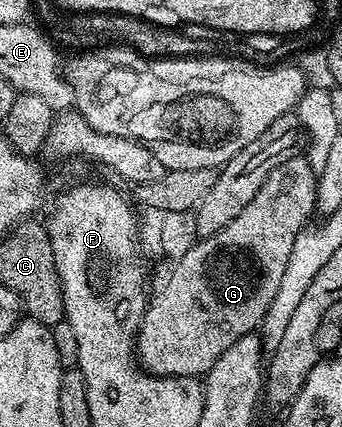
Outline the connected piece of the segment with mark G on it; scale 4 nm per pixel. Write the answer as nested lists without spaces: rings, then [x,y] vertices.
[[[287,157],[276,164],[272,169],[272,173],[268,173],[264,185],[260,185],[260,193],[256,193],[256,197],[252,197],[252,201],[248,201],[248,205],[244,205],[244,213],[239,213],[234,220],[228,221],[228,225],[224,229],[220,229],[220,233],[212,233],[199,238],[194,247],[170,267],[172,268],[170,276],[167,277],[162,291],[156,292],[155,295],[153,292],[149,296],[146,311],[143,313],[142,320],[138,326],[138,337],[134,340],[134,349],[139,368],[145,371],[146,374],[163,375],[164,377],[172,377],[173,375],[176,377],[204,377],[210,372],[212,365],[216,365],[216,361],[220,361],[220,355],[226,349],[236,345],[236,341],[240,341],[240,337],[251,335],[261,328],[264,317],[272,305],[272,297],[276,297],[276,289],[280,289],[280,280],[284,278],[284,269],[288,269],[288,257],[292,257],[292,245],[296,241],[298,234],[311,222],[310,214],[315,214],[318,201],[316,173],[310,168],[306,157],[294,158]]]

